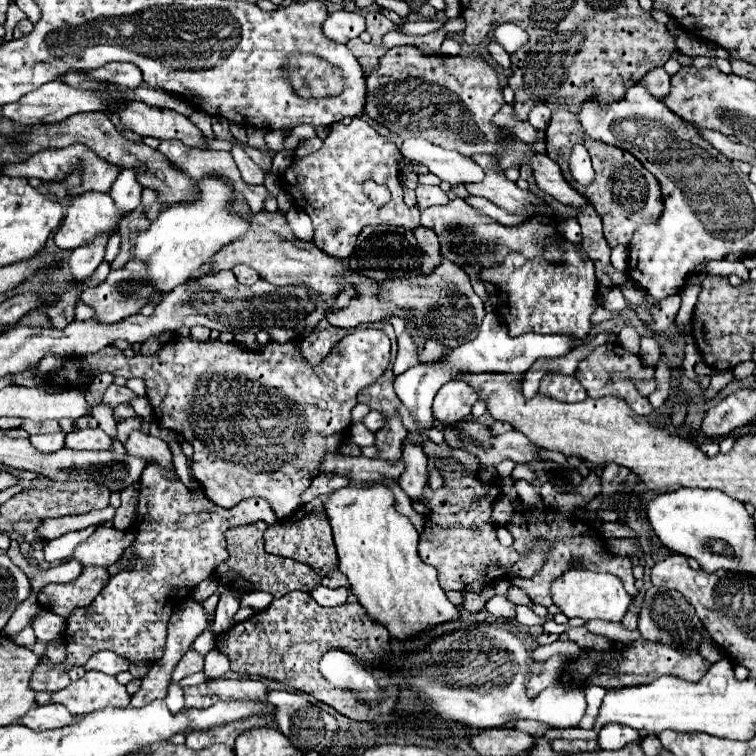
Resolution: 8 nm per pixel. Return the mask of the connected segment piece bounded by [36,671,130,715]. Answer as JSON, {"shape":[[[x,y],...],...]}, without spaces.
{"shape":[[[88,671],[82,679],[72,681],[68,689],[56,693],[36,693],[36,703],[60,703],[74,715],[90,715],[106,707],[128,707],[130,695],[116,677],[100,671]]]}

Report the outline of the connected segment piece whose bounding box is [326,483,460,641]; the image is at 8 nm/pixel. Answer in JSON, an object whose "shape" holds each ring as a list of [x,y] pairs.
{"shape":[[[374,483],[366,489],[338,489],[326,501],[326,515],[334,531],[338,569],[348,577],[350,591],[364,605],[368,617],[386,627],[390,637],[406,641],[460,617],[460,609],[446,599],[436,569],[418,557],[418,531],[408,517],[394,509],[388,487]]]}

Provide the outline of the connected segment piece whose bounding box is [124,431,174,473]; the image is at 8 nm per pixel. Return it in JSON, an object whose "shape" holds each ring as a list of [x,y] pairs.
{"shape":[[[134,431],[130,435],[130,441],[124,445],[128,455],[134,455],[134,457],[140,457],[144,461],[154,463],[158,467],[162,467],[166,473],[172,473],[174,471],[174,465],[172,465],[172,451],[168,447],[166,441],[158,439],[158,437],[152,437],[152,435],[144,435],[140,431]]]}

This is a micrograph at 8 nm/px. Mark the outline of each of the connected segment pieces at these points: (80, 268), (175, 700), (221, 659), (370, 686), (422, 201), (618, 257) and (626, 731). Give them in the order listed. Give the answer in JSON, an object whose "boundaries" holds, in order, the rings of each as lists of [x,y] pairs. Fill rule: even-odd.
{"boundaries":[[[[96,235],[96,239],[92,243],[86,243],[82,247],[76,247],[70,255],[70,273],[72,277],[82,283],[86,277],[90,277],[94,273],[94,269],[104,261],[104,253],[106,253],[106,243],[108,243],[110,235]]],[[[171,683],[169,685],[165,701],[167,707],[174,715],[184,708],[184,691],[178,683]]],[[[217,649],[211,650],[204,659],[203,671],[210,679],[223,678],[225,673],[230,670],[228,658]]],[[[328,651],[320,661],[320,673],[328,677],[332,685],[344,685],[346,689],[352,689],[364,703],[378,703],[380,693],[384,693],[378,687],[378,681],[344,651]]],[[[418,185],[416,197],[418,197],[418,209],[426,209],[432,205],[444,205],[450,201],[448,195],[440,187],[430,187],[430,185]]],[[[618,245],[612,249],[612,265],[618,271],[626,271],[628,267],[628,247],[626,245]]],[[[604,725],[598,733],[598,745],[604,751],[616,751],[638,739],[638,731],[626,725]]]]}

